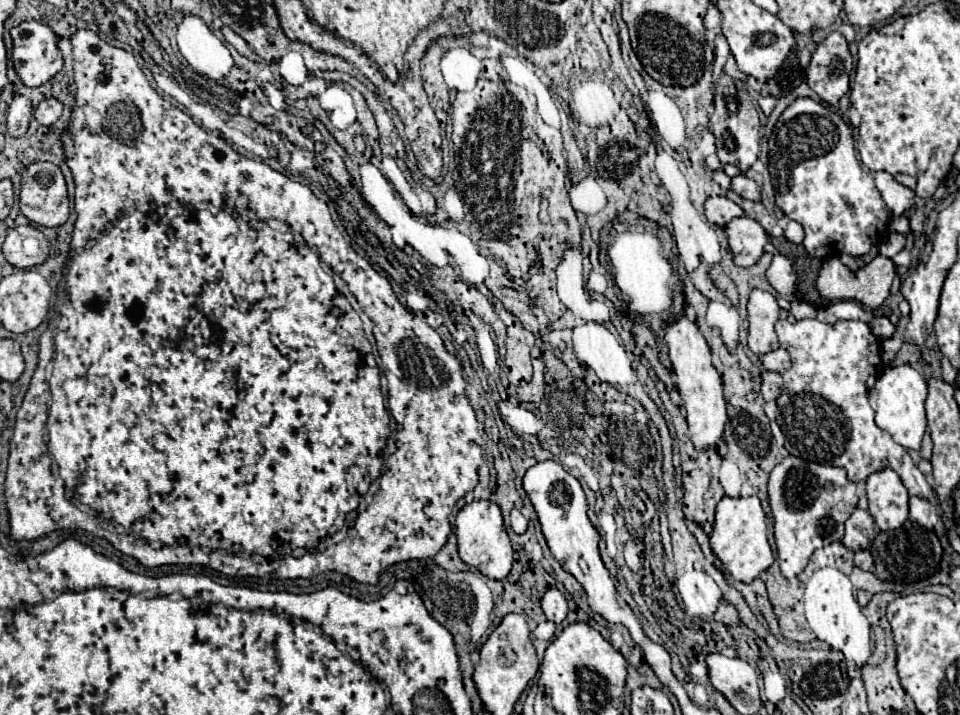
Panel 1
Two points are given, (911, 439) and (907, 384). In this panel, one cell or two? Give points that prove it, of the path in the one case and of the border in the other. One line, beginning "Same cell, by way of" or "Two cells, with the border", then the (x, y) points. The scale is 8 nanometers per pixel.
Same cell, by way of (913, 433)

